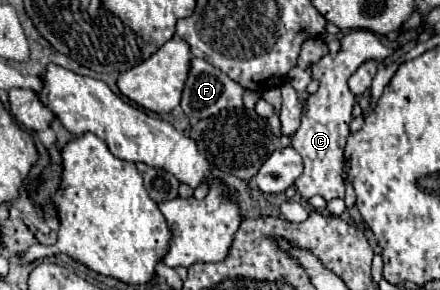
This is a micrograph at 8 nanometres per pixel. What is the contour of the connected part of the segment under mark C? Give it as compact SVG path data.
M352 30L342 38L342 50L336 54L326 54L318 64L312 66L314 78L320 82L320 88L308 98L306 112L302 116L300 128L292 134L292 148L304 160L304 172L294 182L298 194L302 198L312 198L320 194L326 202L334 198L344 198L344 178L342 178L342 164L344 164L344 144L350 134L352 122L352 106L356 96L348 90L348 78L368 60L384 60L392 56L396 48L384 46L376 34L368 30Z

